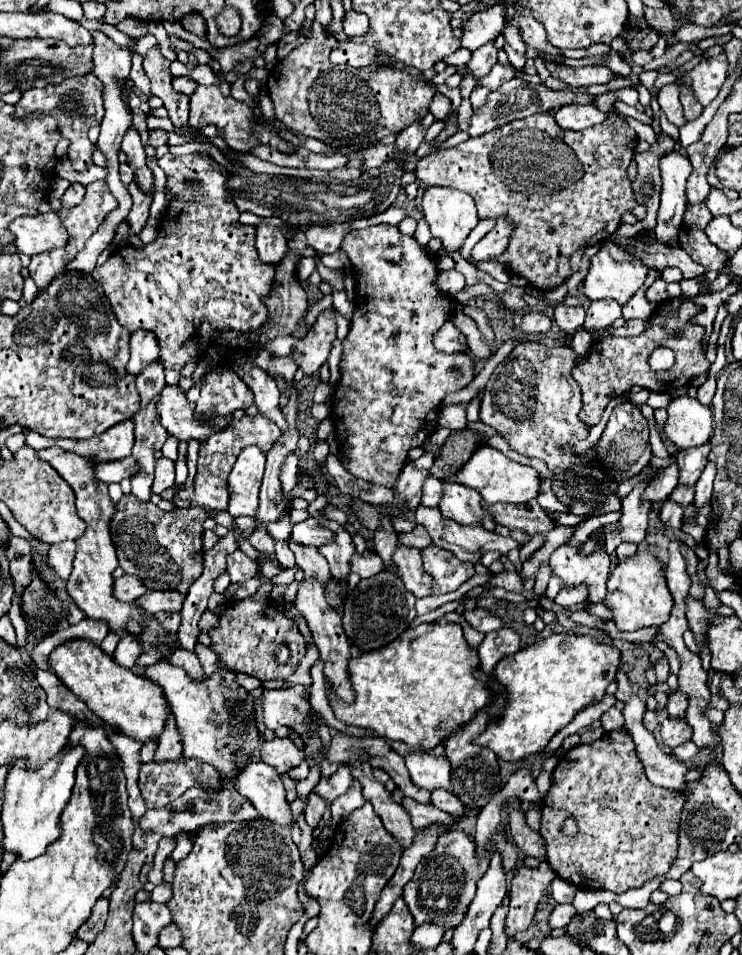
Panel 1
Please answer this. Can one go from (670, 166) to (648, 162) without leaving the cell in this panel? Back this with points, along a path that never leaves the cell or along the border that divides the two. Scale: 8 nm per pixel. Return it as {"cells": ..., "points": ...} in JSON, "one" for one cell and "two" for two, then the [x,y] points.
{"cells":"two","points":[[653,232],[657,224],[662,191],[660,160],[665,155],[668,155],[668,152],[675,150]]}

